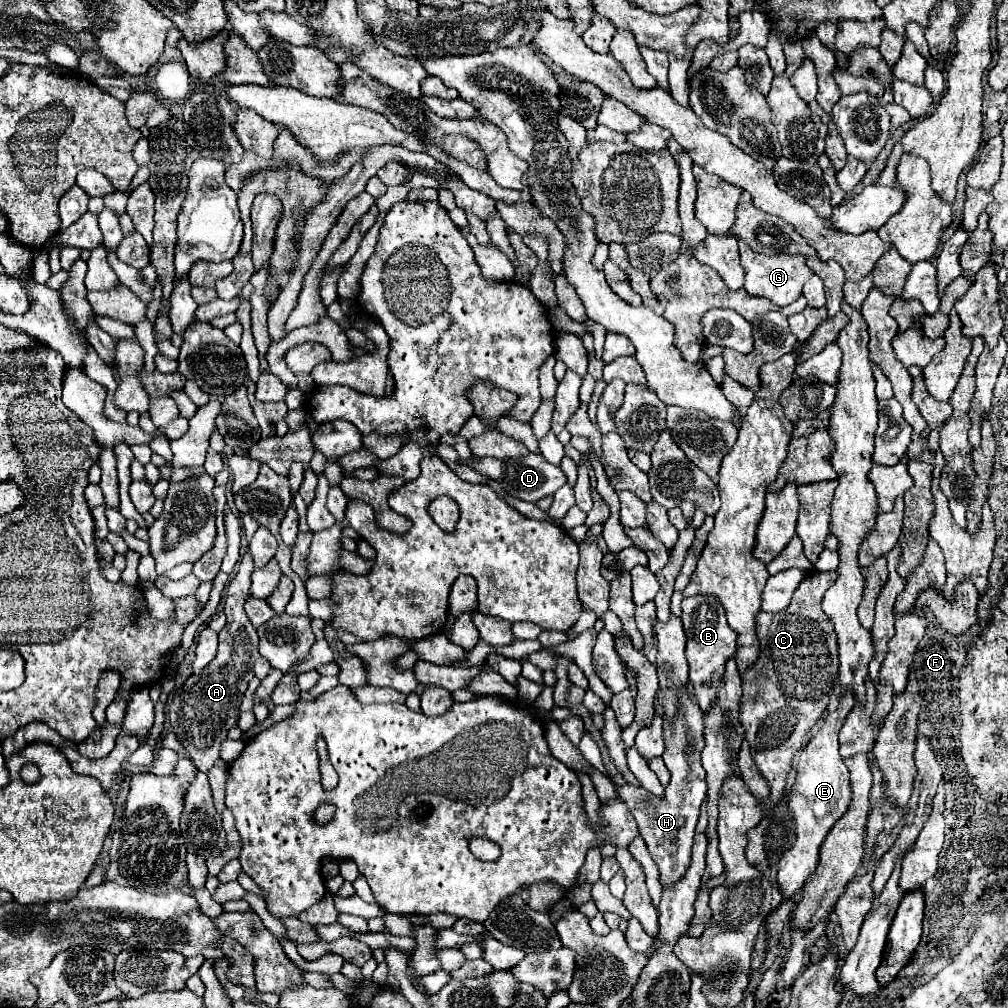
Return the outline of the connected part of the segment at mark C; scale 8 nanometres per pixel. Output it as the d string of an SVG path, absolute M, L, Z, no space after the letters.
M809 571L805 573L805 579L797 585L797 591L793 593L793 599L785 611L781 613L759 611L755 619L757 637L759 637L759 657L741 675L741 681L743 681L741 725L745 727L745 739L751 745L753 759L761 775L767 779L771 787L771 797L769 797L771 807L783 797L783 787L791 771L793 757L803 749L803 743L807 741L809 731L821 719L833 695L833 685L835 685L835 675L837 675L837 635L833 629L833 623L821 609L821 599L835 581L837 581L835 571L827 571L827 573Z

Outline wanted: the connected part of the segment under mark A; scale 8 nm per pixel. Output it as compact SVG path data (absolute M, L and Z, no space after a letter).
M243 555L223 595L227 625L219 633L217 657L199 675L191 675L181 689L173 691L169 699L169 719L173 731L201 773L207 773L213 767L213 763L219 759L219 747L227 739L227 729L237 725L239 703L247 691L247 683L253 679L253 663L259 659L259 637L243 611L243 603L251 587L251 573L253 559L251 555Z

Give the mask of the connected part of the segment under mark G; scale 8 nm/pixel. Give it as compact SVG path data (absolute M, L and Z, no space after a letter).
M743 241L739 243L739 251L741 251L741 265L747 269L745 291L749 295L755 295L755 297L767 297L769 301L773 301L779 307L785 307L785 305L793 303L797 297L801 297L803 283L813 275L813 271L805 265L803 255L773 255L773 257L767 257L767 255L753 253Z

